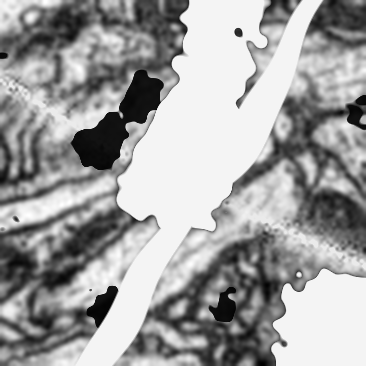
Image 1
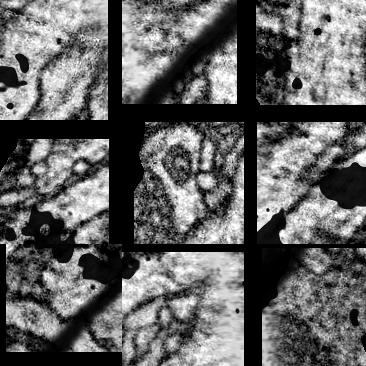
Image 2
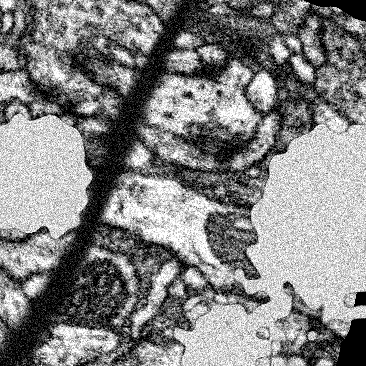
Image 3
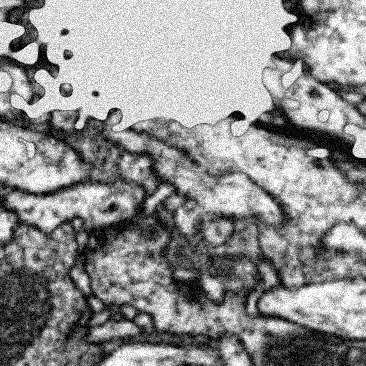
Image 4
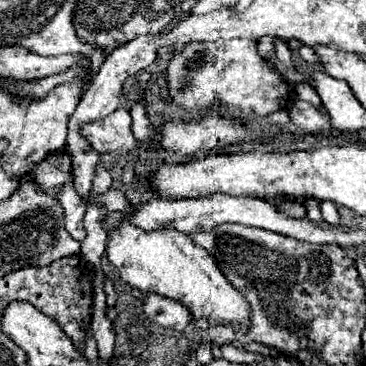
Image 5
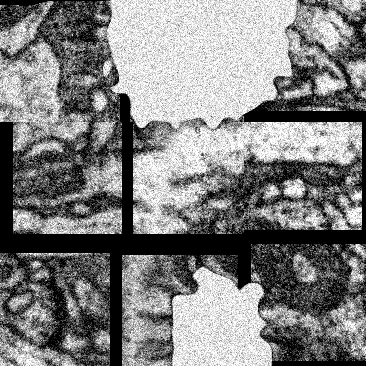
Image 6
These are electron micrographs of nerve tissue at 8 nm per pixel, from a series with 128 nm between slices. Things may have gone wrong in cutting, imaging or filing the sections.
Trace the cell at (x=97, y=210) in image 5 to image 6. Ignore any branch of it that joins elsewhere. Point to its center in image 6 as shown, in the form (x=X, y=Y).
(x=104, y=129)

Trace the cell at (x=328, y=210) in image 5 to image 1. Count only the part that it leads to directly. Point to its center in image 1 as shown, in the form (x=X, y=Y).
(x=10, y=137)

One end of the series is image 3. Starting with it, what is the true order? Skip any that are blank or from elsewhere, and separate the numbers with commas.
3, 6, 5, 1, 2, 4

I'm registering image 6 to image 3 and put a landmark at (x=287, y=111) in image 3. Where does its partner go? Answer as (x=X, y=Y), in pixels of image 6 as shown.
(x=35, y=336)

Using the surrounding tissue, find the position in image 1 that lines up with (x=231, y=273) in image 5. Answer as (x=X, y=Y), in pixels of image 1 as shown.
(x=104, y=247)

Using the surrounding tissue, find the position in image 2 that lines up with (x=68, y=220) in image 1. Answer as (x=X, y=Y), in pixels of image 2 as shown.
(x=301, y=229)

